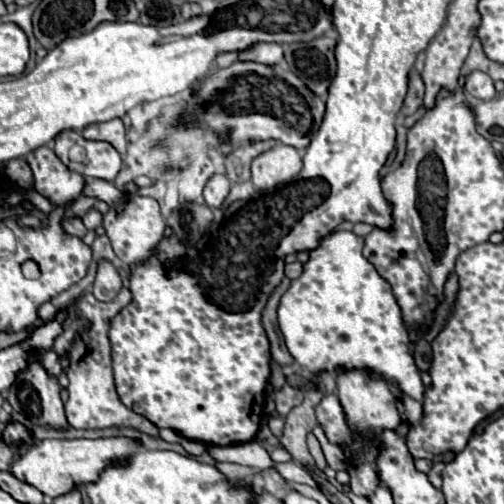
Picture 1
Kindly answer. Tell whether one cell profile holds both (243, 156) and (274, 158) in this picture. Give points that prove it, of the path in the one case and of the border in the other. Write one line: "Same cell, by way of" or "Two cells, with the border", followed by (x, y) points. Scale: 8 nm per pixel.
Two cells, with the border (252, 180), (251, 163), (261, 153), (274, 147), (276, 142)

